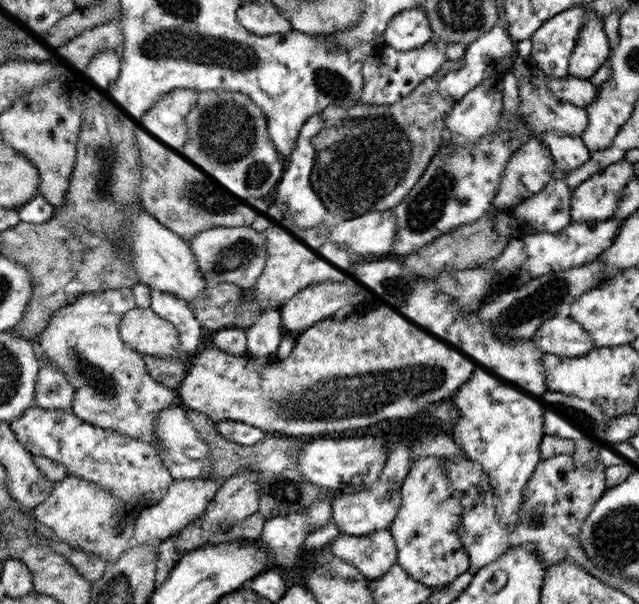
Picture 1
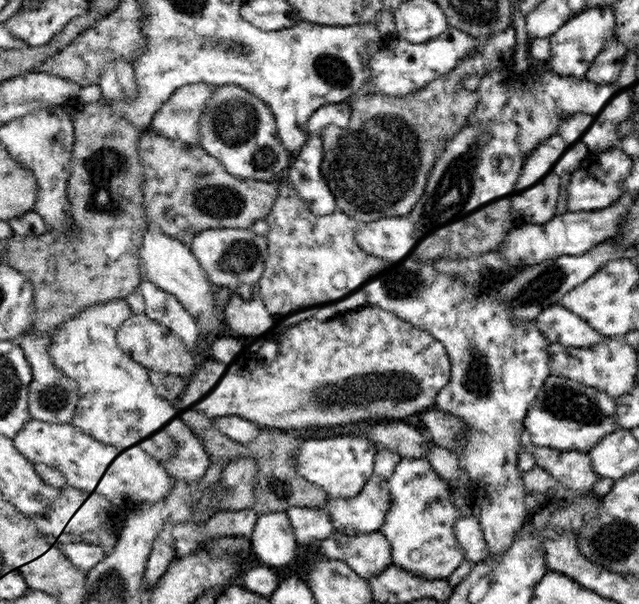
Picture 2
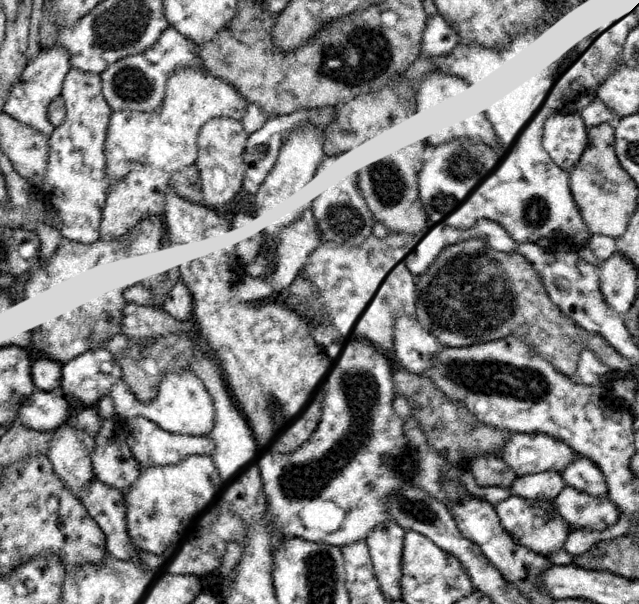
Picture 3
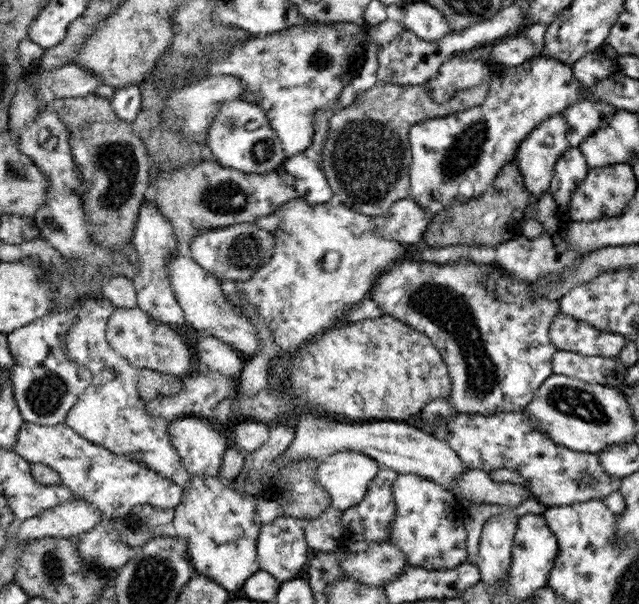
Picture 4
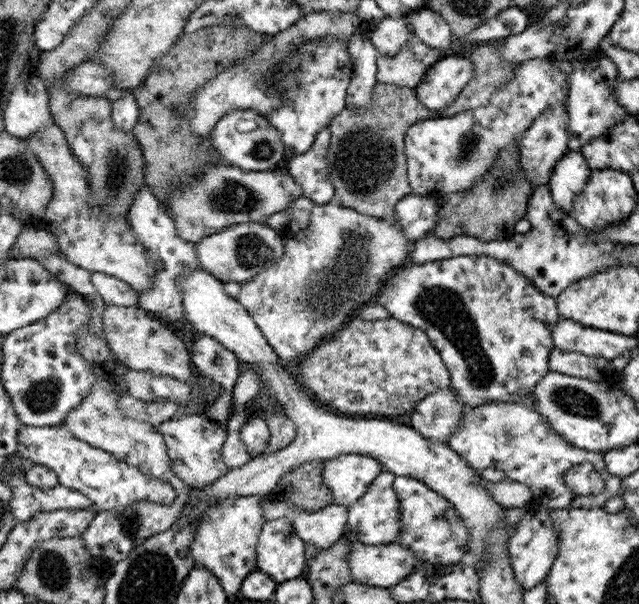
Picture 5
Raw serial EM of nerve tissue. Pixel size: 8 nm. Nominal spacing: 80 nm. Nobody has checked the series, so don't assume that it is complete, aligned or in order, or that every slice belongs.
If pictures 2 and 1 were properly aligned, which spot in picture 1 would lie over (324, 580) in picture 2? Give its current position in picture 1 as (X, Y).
(330, 584)

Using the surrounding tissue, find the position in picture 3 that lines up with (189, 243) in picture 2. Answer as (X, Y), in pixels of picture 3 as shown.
(330, 152)

